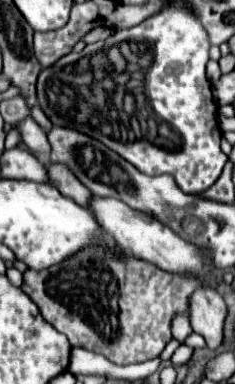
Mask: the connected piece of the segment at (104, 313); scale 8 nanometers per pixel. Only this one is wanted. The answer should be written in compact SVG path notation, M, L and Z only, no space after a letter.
M92 245L48 269L26 269L22 291L38 305L46 321L68 337L72 347L100 353L116 365L130 365L164 351L172 339L172 315L188 311L188 297L198 285L200 281L190 273L188 277L168 273L116 249Z

